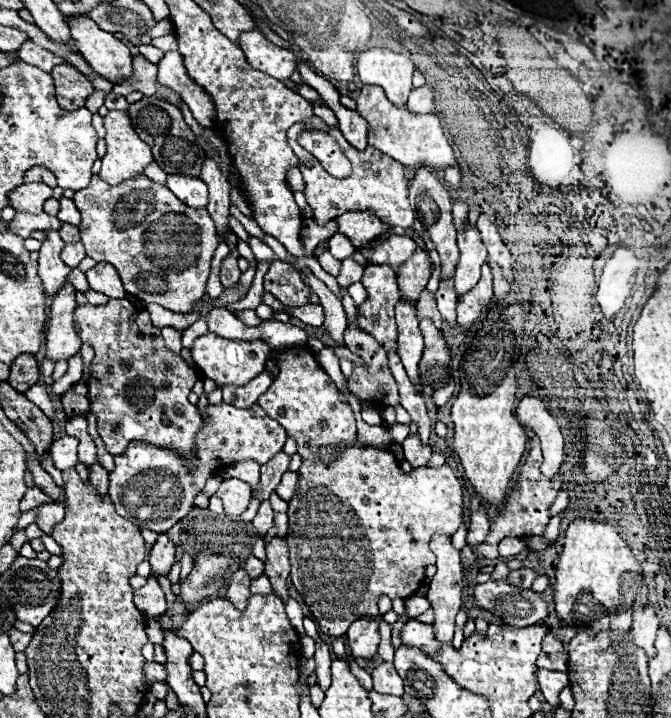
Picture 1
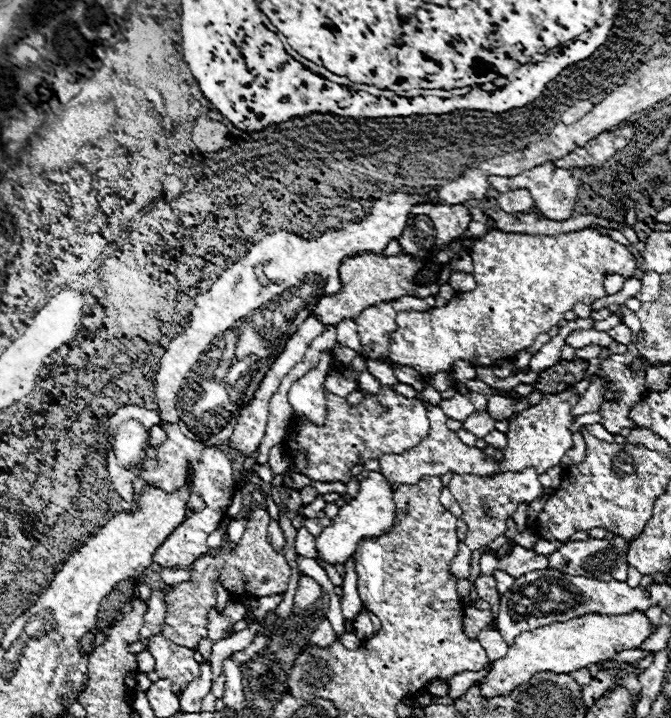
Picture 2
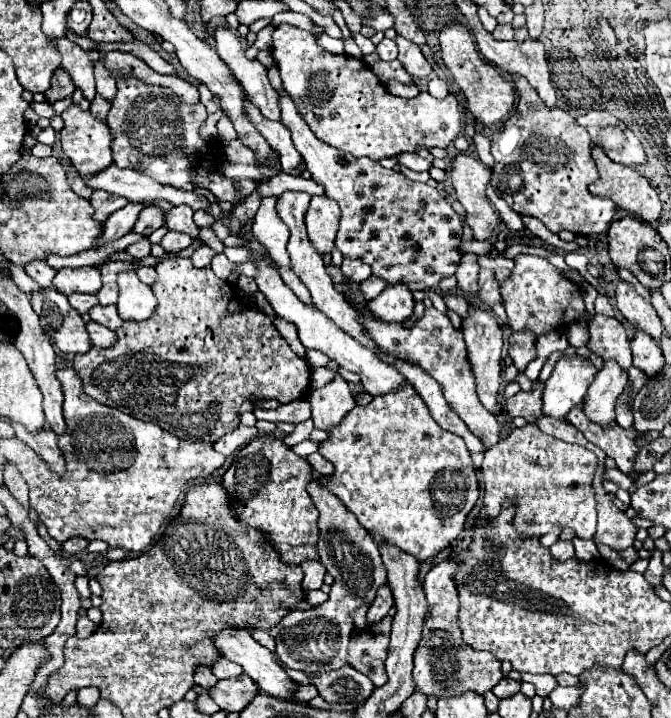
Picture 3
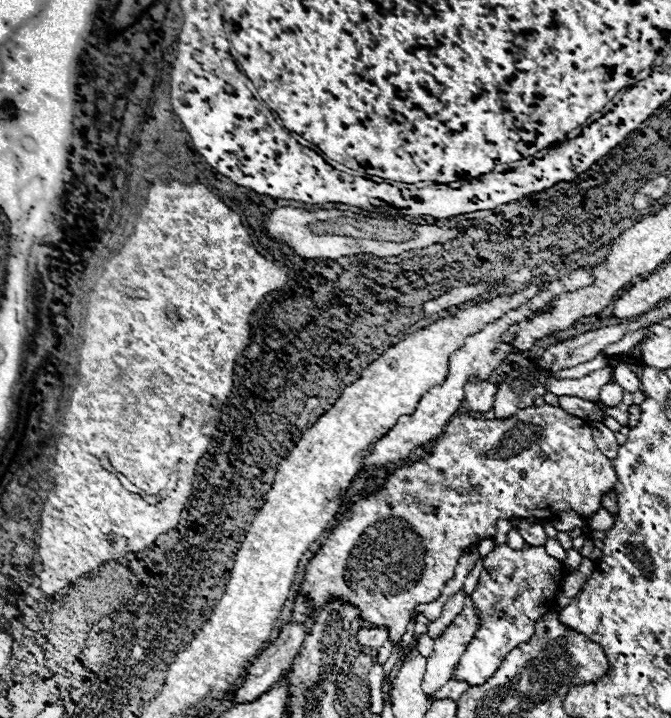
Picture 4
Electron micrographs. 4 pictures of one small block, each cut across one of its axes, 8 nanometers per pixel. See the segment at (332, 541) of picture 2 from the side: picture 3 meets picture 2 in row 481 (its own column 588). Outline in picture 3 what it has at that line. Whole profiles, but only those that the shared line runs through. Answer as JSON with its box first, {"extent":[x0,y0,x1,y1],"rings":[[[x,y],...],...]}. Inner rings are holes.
{"extent":[542,356,596,418],"rings":[[[580,356],[560,358],[552,376],[544,384],[542,414],[550,418],[566,418],[568,412],[584,400],[594,376],[596,368],[588,360]]]}

